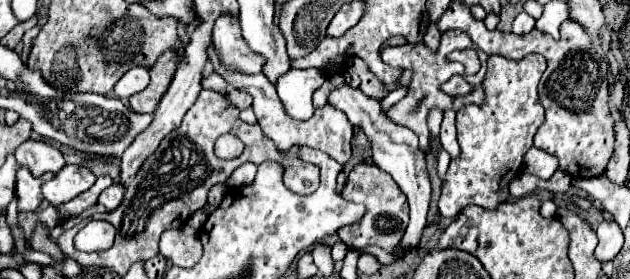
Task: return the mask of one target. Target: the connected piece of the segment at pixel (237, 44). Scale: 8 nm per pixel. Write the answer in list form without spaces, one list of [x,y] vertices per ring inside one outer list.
[[[221,16],[213,28],[213,46],[217,48],[217,56],[221,56],[221,64],[225,68],[233,68],[233,72],[259,74],[263,68],[263,58],[245,44],[239,28],[239,20],[233,16]]]

